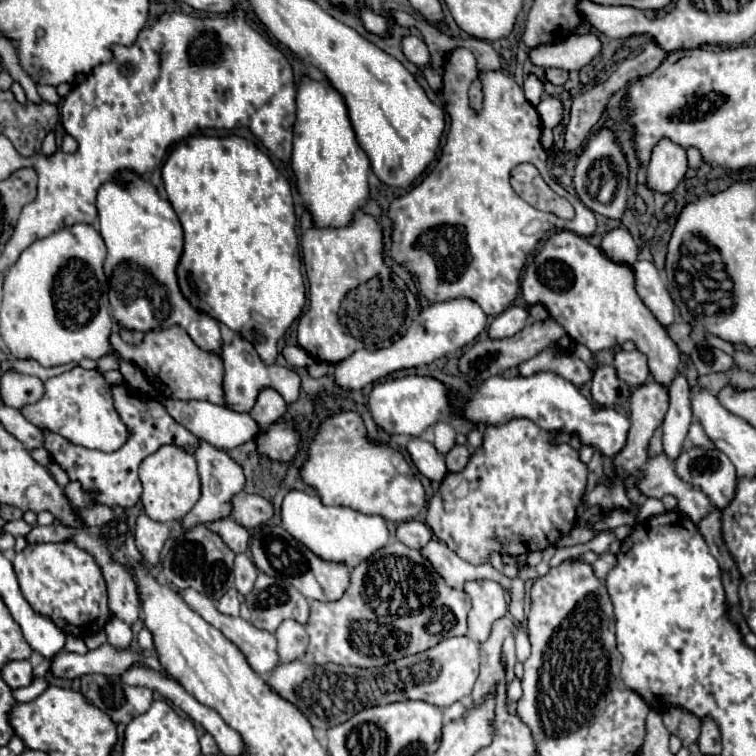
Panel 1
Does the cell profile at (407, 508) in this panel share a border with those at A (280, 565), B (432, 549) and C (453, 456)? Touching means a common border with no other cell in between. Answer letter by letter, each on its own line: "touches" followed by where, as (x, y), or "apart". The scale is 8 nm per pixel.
A: apart
B: apart
C: apart

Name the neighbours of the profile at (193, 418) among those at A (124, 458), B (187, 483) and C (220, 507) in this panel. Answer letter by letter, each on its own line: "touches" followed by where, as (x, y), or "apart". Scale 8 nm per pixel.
A: touches (176, 420)
B: apart
C: touches (210, 443)

